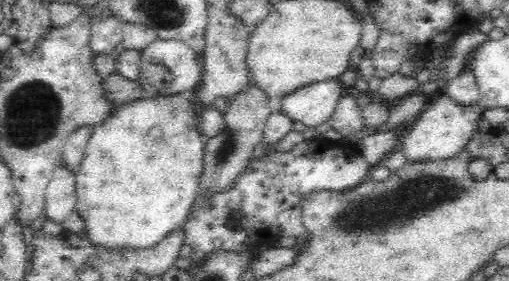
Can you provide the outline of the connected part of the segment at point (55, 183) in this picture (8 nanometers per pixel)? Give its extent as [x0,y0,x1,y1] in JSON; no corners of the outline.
[42,165,76,223]

